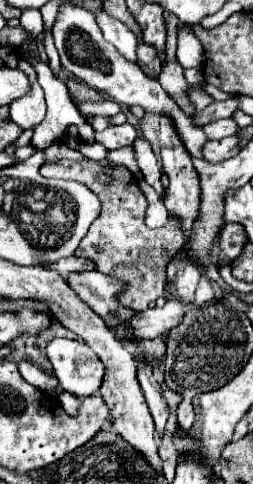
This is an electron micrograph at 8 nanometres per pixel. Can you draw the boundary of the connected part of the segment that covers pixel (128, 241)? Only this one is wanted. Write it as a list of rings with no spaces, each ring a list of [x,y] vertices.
[[[60,160],[60,162],[46,162],[40,168],[40,174],[44,178],[58,178],[58,180],[74,180],[84,186],[88,186],[102,204],[100,216],[90,226],[90,232],[80,242],[80,248],[74,252],[74,256],[92,260],[96,270],[102,274],[108,274],[120,282],[126,284],[126,288],[116,296],[118,304],[124,308],[130,308],[132,312],[144,312],[148,310],[150,302],[162,296],[164,284],[166,284],[166,266],[170,264],[172,256],[182,248],[184,234],[180,230],[180,222],[176,216],[169,214],[166,226],[148,230],[144,226],[144,214],[148,208],[146,196],[138,186],[138,180],[132,176],[132,172],[124,166],[108,168],[108,174],[112,176],[110,184],[102,184],[96,180],[100,174],[100,166],[94,160],[86,162],[74,162],[74,160]]]

